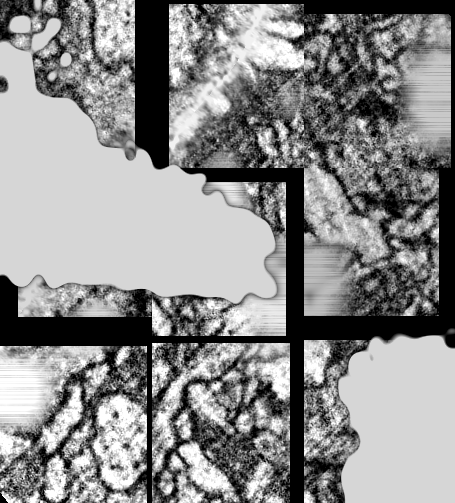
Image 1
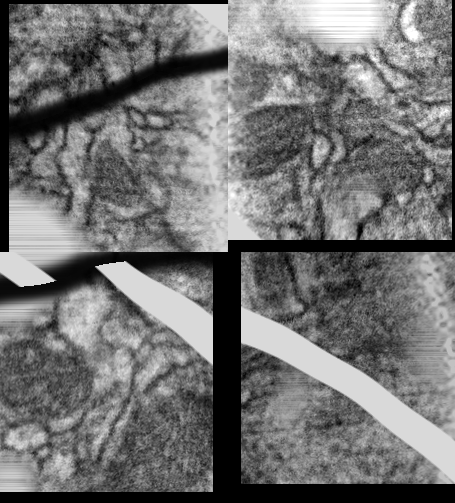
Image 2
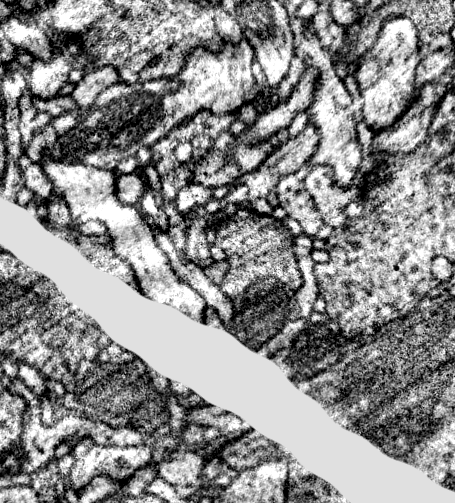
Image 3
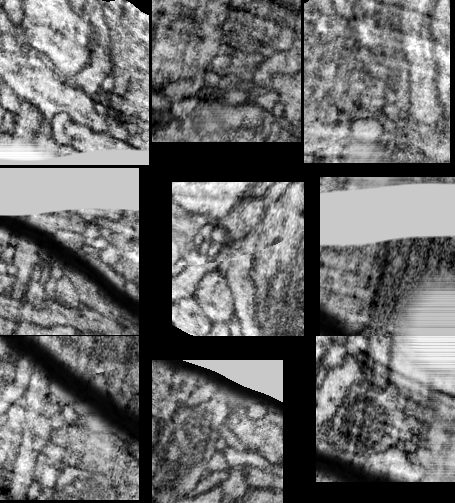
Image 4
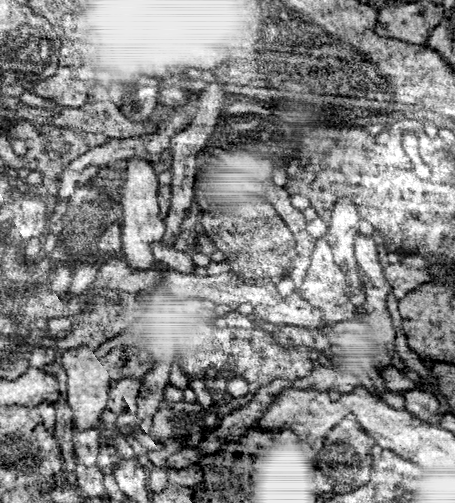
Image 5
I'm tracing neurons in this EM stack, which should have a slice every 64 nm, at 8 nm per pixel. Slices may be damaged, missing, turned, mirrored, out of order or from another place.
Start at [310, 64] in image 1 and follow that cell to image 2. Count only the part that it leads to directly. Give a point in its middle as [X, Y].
[366, 82]

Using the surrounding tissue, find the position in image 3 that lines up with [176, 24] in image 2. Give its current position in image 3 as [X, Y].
[304, 255]

